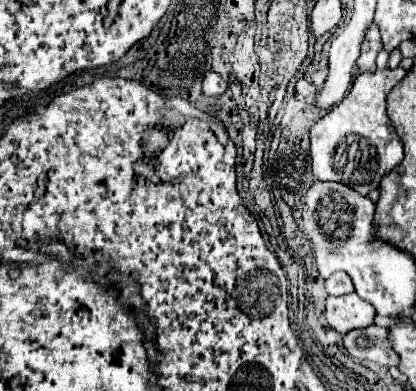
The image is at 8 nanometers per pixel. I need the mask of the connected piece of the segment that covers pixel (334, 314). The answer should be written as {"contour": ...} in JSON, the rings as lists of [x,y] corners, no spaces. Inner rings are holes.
{"contour":[[[347,294],[347,296],[329,296],[327,298],[327,306],[325,306],[325,318],[329,322],[329,326],[341,334],[353,330],[353,328],[367,328],[373,318],[375,318],[375,308],[371,308],[371,304],[363,302],[357,294]],[[357,310],[363,310],[363,314]],[[363,320],[363,322],[357,322]]]}

